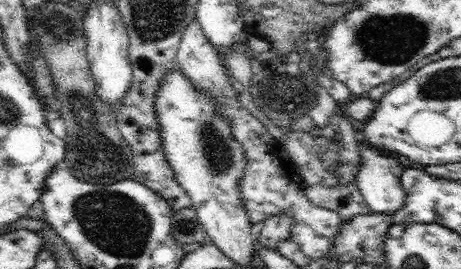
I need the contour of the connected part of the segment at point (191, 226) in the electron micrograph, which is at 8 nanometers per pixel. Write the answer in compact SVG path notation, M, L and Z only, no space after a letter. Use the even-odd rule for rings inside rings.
M192 206L172 212L171 234L180 245L184 245L184 251L194 251L208 240L206 230Z

